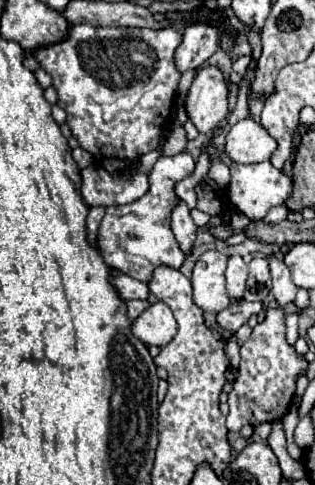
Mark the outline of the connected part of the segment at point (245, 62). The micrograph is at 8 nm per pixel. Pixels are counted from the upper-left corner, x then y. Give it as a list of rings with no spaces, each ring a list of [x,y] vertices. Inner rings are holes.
[[[248,56],[240,57],[235,62],[233,62],[228,81],[232,84],[238,85],[245,76],[250,62],[251,57]]]

